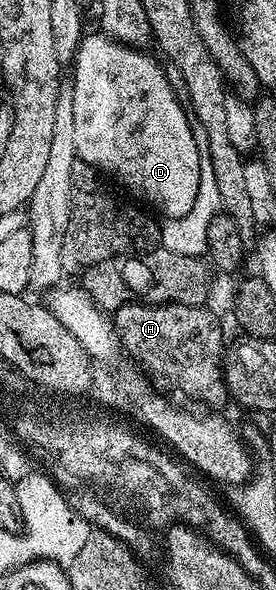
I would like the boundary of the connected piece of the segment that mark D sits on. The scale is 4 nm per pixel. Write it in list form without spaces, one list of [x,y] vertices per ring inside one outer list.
[[[104,34],[96,35],[82,39],[71,65],[77,159],[106,177],[114,176],[127,191],[142,196],[151,207],[158,208],[162,217],[179,218],[195,206],[195,194],[199,194],[199,149],[195,147],[197,133],[190,113],[179,96],[177,101],[164,70],[145,50],[119,44]]]

